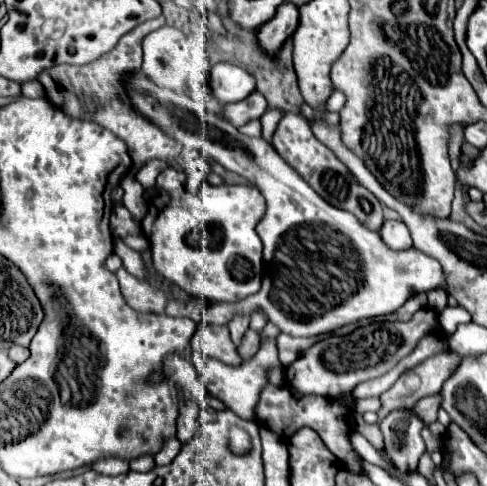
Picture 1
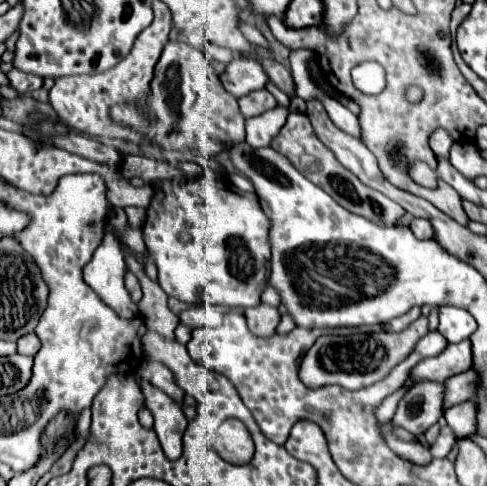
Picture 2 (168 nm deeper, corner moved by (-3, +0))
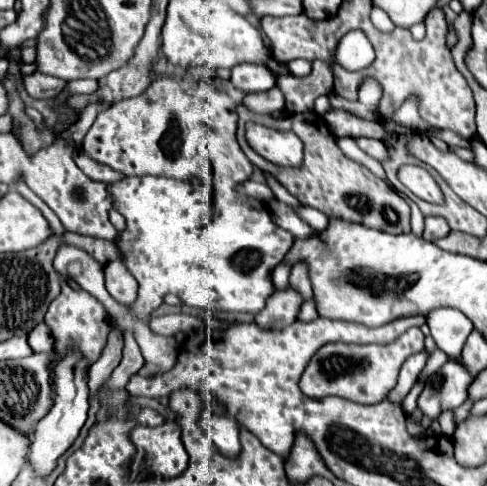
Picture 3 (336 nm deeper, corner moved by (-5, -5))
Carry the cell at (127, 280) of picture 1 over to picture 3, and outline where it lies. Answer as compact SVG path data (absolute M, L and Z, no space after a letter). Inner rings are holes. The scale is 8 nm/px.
M117 257L105 265L105 287L109 295L121 305L133 305L137 299L135 277L123 265L123 259Z

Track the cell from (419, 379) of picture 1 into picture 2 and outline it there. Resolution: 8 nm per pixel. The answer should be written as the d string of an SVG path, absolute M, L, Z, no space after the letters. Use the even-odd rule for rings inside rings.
M463 340L457 344L449 344L439 356L421 360L411 370L413 384L419 384L423 380L435 380L445 382L447 378L461 374L471 368L471 342Z

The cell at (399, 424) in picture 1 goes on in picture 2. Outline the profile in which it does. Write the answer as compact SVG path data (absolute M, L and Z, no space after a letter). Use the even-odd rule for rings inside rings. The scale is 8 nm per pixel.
M421 382L415 384L401 400L393 416L393 424L405 428L413 436L425 434L425 430L435 424L443 414L443 384Z

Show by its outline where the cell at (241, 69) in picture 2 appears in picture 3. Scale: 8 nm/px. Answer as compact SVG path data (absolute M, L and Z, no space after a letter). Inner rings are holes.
M241 63L231 69L231 83L245 93L267 91L275 87L275 75L265 65Z

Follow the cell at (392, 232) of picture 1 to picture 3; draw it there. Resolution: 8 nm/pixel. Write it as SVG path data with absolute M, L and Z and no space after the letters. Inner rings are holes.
M435 215L425 217L425 231L423 231L423 239L425 239L425 241L441 239L441 237L445 237L449 231L451 231L451 229L449 229L449 225L447 225L447 221L445 221L443 217L435 217Z

